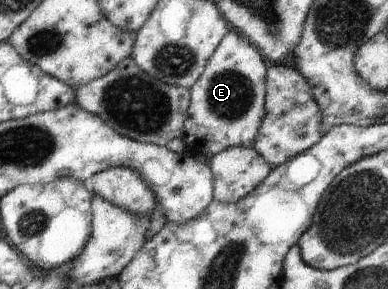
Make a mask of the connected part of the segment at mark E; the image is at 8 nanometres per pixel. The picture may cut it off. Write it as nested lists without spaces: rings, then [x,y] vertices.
[[[230,28],[208,60],[204,73],[190,89],[189,108],[183,123],[183,141],[186,145],[189,147],[193,142],[202,143],[210,157],[231,147],[254,148],[254,141],[265,116],[265,76],[268,68],[269,62],[263,54],[249,40]]]

